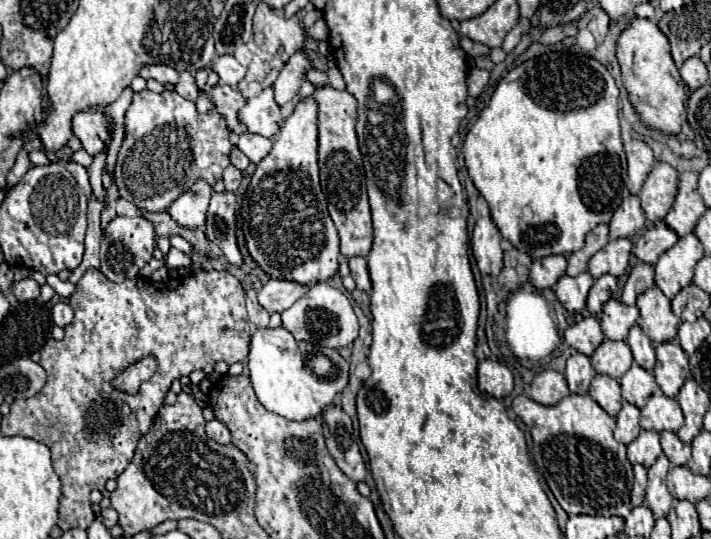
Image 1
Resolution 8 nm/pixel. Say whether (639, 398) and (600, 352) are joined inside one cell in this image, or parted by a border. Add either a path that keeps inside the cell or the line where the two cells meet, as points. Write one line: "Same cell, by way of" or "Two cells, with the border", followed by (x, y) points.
Two cells, with the border (619, 380), (631, 368), (631, 365), (634, 362)

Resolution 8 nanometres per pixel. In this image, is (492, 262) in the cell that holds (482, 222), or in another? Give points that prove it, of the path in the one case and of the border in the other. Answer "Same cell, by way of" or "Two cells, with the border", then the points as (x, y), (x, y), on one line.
Same cell, by way of (485, 242)

